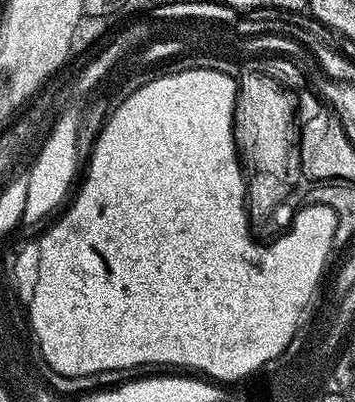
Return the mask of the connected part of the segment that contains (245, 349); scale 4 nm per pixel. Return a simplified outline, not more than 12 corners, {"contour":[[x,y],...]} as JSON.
{"contour":[[236,81],[105,118],[22,253],[63,377],[277,362],[336,249],[250,238]]}

